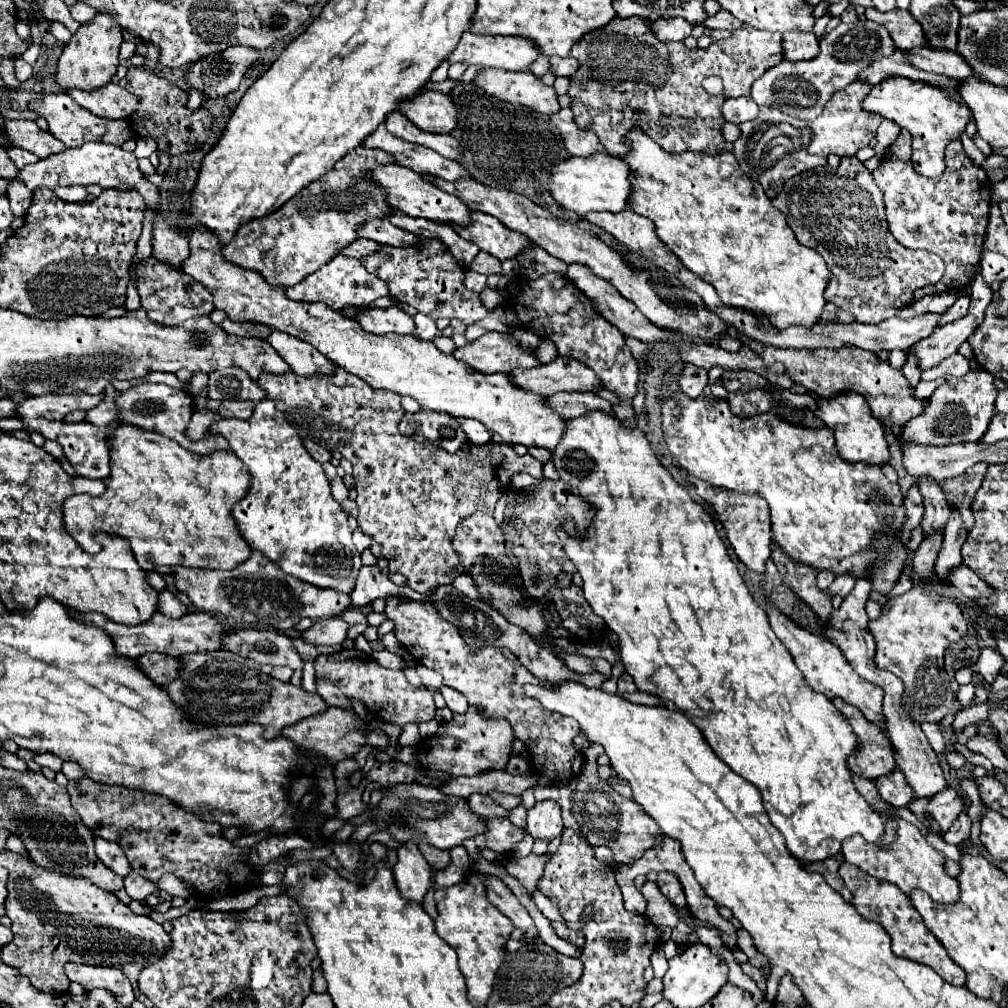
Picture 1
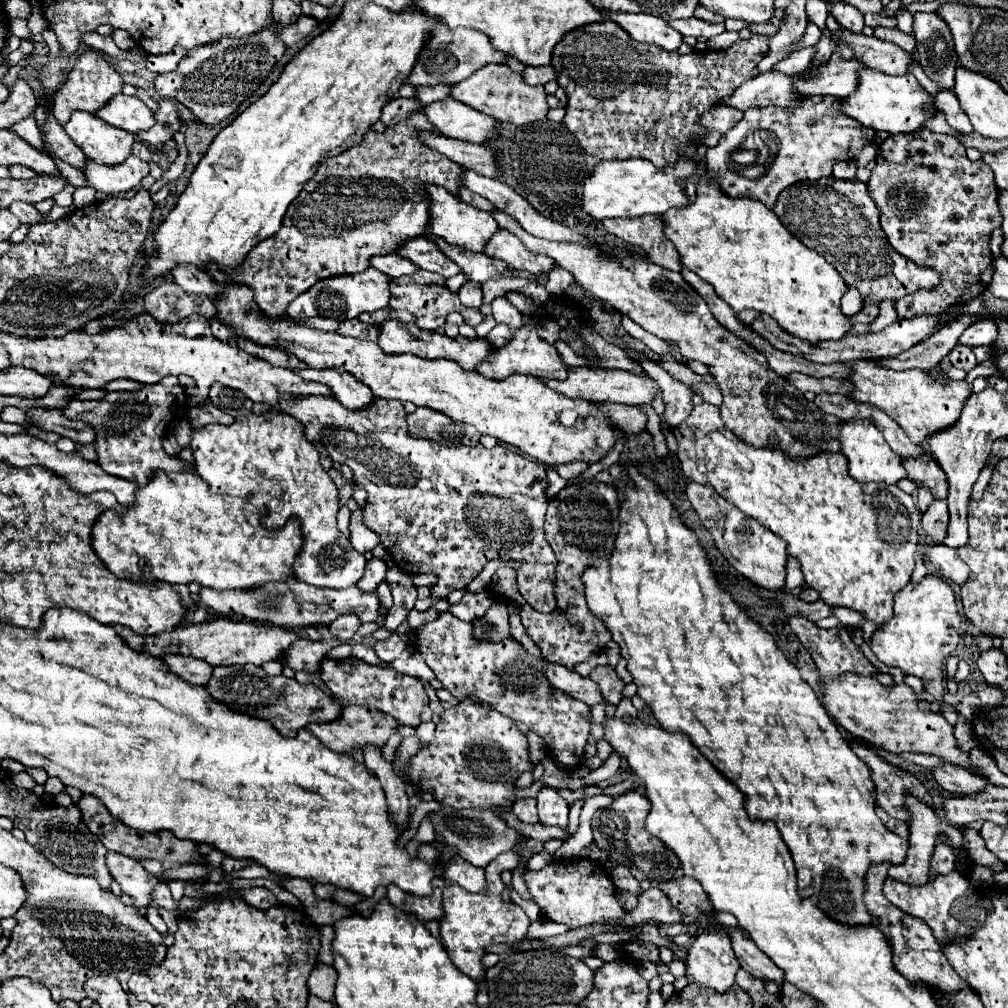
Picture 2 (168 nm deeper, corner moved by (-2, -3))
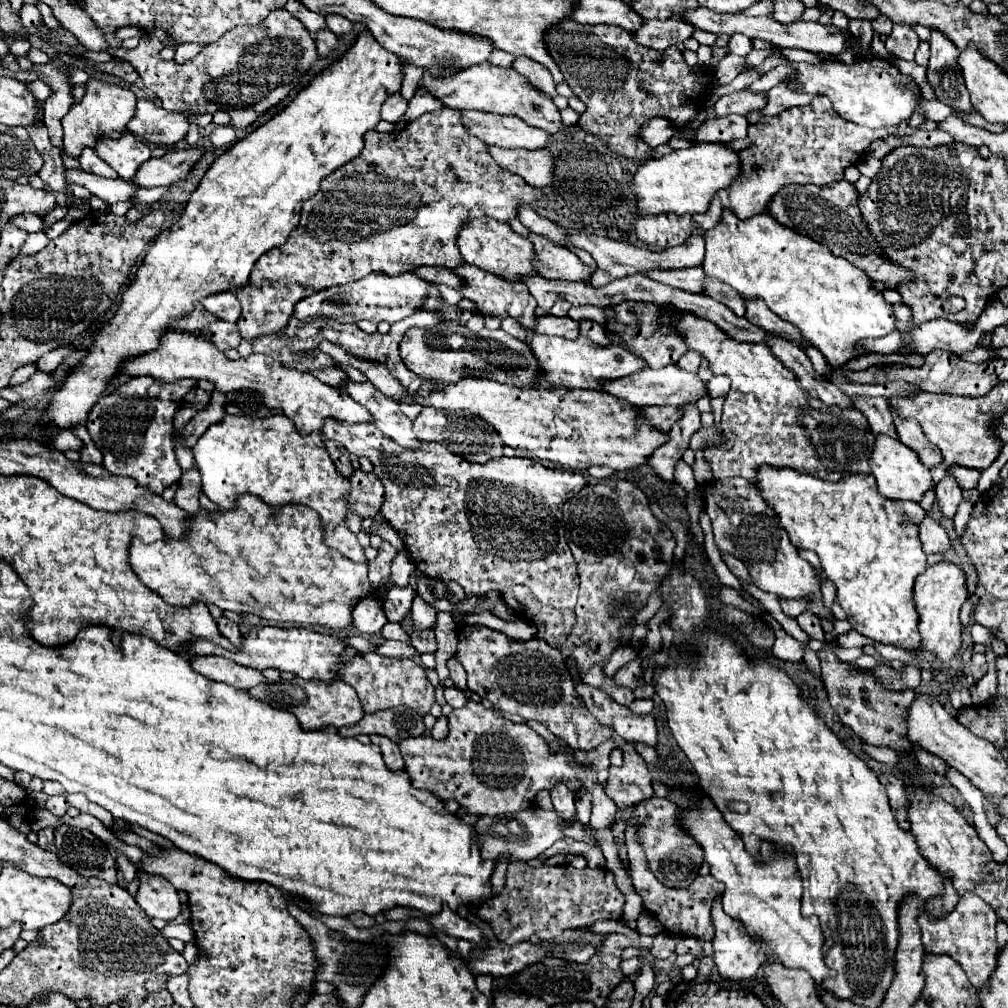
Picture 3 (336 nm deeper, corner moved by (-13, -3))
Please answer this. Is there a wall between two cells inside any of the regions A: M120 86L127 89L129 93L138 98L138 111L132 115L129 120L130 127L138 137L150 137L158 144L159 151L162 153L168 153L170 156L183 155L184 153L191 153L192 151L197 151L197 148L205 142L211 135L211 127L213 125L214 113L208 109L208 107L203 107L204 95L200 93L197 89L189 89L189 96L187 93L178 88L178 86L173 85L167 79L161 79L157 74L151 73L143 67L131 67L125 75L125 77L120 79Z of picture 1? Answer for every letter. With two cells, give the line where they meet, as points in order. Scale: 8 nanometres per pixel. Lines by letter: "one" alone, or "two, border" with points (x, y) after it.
A: two, border (188, 96), (185, 101), (188, 108), (195, 110), (202, 107)

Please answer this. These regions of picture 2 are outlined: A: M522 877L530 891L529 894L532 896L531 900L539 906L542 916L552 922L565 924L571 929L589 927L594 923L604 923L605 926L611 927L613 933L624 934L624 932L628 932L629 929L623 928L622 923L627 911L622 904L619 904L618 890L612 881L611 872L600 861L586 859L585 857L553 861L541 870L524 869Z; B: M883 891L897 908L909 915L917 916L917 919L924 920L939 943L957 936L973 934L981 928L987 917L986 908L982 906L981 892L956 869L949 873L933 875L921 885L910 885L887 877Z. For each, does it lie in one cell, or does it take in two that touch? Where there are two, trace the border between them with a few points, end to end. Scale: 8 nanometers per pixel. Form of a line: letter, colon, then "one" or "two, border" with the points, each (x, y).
A: one
B: one

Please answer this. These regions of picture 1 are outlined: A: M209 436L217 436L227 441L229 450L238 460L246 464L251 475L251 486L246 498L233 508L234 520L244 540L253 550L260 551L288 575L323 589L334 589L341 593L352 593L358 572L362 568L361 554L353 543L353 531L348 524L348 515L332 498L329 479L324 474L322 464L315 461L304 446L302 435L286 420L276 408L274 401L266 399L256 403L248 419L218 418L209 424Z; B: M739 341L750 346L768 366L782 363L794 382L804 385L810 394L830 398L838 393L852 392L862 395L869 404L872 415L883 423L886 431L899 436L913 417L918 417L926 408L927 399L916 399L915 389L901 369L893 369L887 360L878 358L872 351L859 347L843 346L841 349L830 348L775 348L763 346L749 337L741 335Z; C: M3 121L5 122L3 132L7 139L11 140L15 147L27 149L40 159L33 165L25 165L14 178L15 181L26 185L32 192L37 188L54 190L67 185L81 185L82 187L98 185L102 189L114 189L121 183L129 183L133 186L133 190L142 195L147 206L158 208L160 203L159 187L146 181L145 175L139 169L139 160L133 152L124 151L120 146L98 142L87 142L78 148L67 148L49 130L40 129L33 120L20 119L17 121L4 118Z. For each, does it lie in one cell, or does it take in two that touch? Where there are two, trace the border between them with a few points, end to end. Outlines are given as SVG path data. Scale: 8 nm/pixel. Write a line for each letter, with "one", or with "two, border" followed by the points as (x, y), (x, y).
A: one
B: one
C: two, border (67, 148), (62, 152), (54, 153), (40, 160)

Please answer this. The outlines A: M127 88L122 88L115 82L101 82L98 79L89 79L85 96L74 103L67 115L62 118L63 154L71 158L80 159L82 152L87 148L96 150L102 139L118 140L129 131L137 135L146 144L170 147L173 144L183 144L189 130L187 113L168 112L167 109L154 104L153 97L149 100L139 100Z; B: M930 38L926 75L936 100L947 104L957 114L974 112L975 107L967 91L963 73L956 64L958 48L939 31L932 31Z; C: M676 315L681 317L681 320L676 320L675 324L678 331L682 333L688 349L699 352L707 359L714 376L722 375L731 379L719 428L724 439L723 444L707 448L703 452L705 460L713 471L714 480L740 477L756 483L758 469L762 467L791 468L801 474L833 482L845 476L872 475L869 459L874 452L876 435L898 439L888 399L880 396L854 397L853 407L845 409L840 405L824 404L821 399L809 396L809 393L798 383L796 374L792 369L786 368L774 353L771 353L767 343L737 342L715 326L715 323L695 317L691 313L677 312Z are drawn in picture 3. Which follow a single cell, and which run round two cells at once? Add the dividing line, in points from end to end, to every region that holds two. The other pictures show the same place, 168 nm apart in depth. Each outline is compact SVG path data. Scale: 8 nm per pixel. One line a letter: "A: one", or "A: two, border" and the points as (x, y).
A: two, border (138, 100), (135, 105), (134, 116), (128, 123), (128, 130)
B: one
C: two, border (853, 407), (857, 408), (866, 418), (866, 422), (875, 435)

